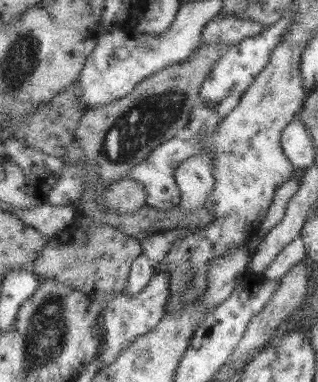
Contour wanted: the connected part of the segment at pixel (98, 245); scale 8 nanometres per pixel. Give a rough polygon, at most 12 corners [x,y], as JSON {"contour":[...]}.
{"contour":[[70,225],[33,262],[101,302],[124,292],[143,254],[108,225]]}

